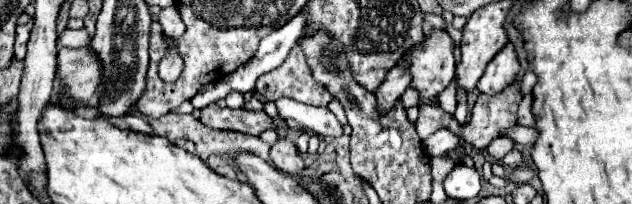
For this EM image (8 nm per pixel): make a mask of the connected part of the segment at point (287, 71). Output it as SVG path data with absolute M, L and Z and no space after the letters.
M298 46L292 48L292 52L288 54L282 66L262 74L256 80L256 92L266 100L274 100L274 102L286 96L304 104L326 106L332 100L326 88L312 78L304 54L300 52Z

